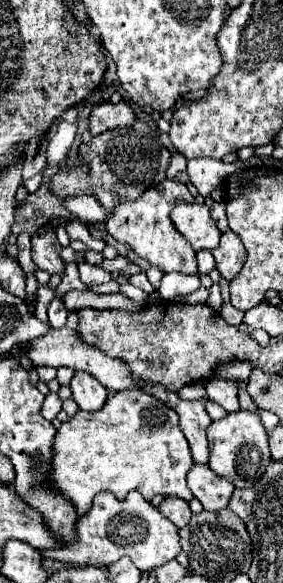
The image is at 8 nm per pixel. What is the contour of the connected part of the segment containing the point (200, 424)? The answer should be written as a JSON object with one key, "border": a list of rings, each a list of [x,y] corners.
{"border":[[[147,384],[143,388],[145,392],[151,392],[155,398],[159,398],[163,404],[167,404],[169,408],[173,408],[179,414],[179,426],[185,434],[185,438],[189,440],[191,452],[193,452],[193,460],[197,464],[207,464],[209,462],[209,446],[207,446],[207,428],[213,422],[209,418],[209,414],[205,412],[205,404],[209,402],[209,398],[203,400],[181,400],[177,394],[165,390],[163,386],[155,386],[155,384]]]}

